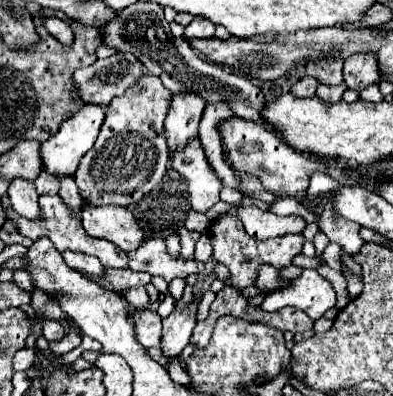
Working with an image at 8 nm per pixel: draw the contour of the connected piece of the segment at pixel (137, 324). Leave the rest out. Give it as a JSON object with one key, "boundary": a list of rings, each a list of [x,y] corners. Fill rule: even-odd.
{"boundary":[[[130,309],[130,319],[134,323],[134,333],[140,345],[144,347],[158,347],[160,341],[160,331],[162,331],[162,323],[160,323],[160,315],[152,313],[150,309]]]}

